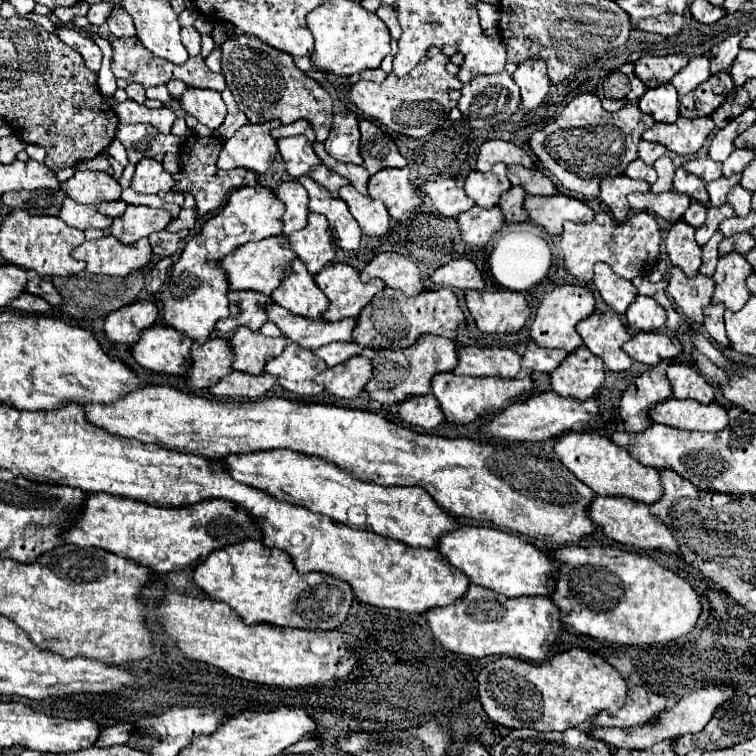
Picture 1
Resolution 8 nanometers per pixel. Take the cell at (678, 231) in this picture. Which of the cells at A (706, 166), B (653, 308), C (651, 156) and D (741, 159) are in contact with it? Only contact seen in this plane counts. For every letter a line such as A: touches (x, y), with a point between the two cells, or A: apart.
A: apart
B: apart
C: apart
D: apart

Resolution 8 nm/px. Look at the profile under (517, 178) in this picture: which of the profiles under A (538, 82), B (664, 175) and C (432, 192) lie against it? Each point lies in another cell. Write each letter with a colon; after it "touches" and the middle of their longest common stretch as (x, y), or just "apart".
A: apart
B: apart
C: apart

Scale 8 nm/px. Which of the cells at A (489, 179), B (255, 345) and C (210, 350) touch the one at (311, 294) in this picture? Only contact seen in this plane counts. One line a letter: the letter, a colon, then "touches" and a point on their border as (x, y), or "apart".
A: apart
B: apart
C: apart

